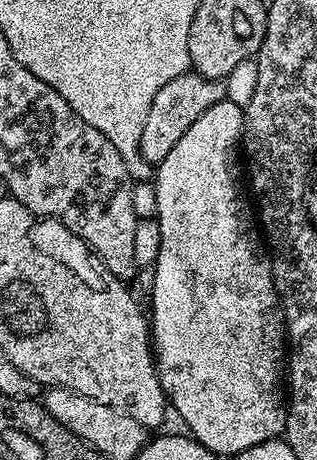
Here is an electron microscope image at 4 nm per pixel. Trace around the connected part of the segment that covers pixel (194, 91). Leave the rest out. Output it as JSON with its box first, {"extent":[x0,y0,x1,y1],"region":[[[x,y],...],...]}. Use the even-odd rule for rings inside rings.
{"extent":[139,73,224,165],"region":[[[197,73],[178,75],[168,81],[168,85],[164,85],[160,93],[156,93],[152,100],[152,109],[148,109],[148,118],[145,119],[144,129],[140,133],[139,156],[143,160],[147,159],[151,165],[162,163],[164,157],[172,153],[172,145],[176,145],[176,141],[180,141],[180,137],[188,133],[188,125],[192,125],[192,121],[196,121],[196,117],[200,117],[204,109],[216,105],[224,98],[222,86],[219,80],[206,79]]]}

